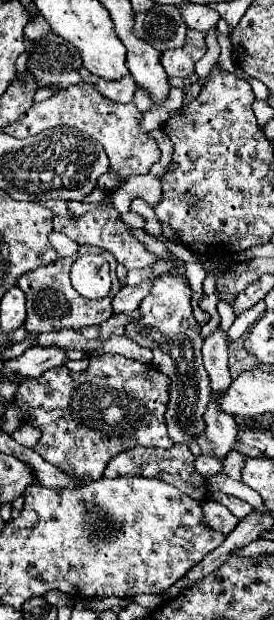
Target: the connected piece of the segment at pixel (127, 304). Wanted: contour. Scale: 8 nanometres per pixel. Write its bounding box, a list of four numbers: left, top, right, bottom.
[112,278,154,314]

